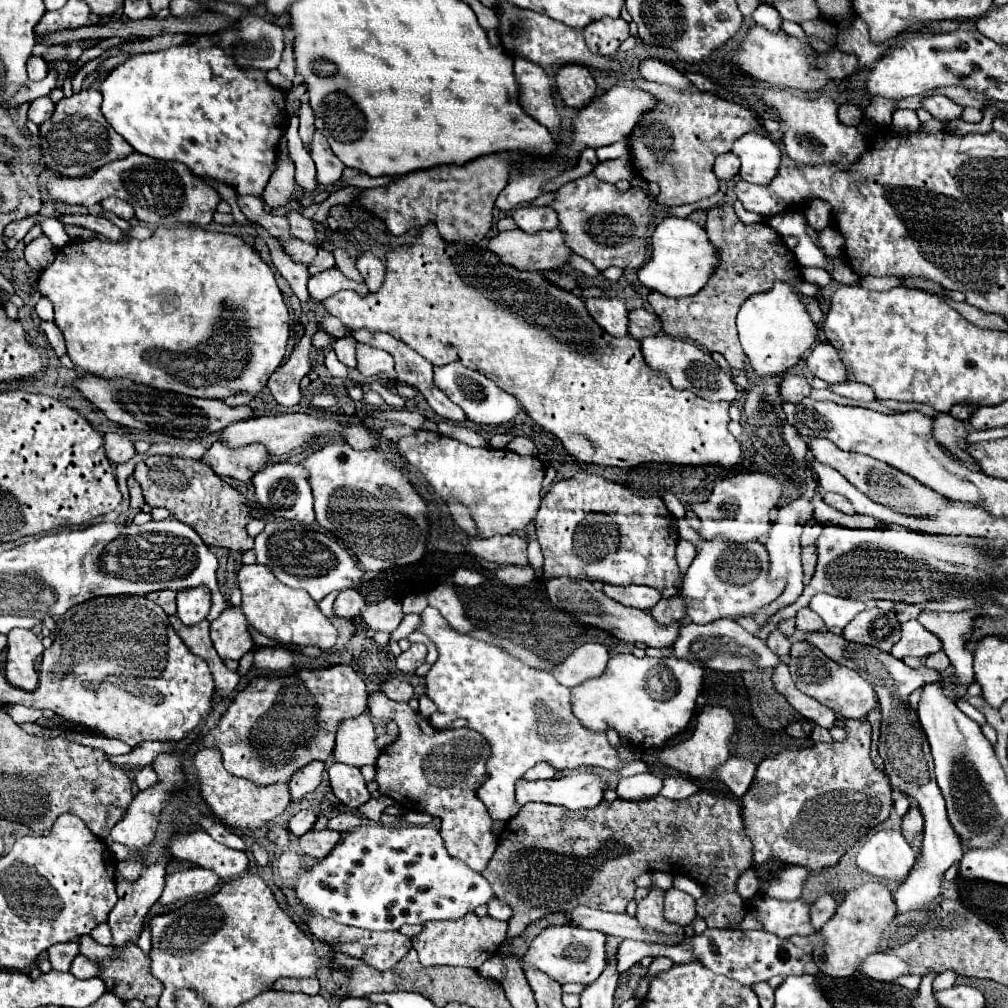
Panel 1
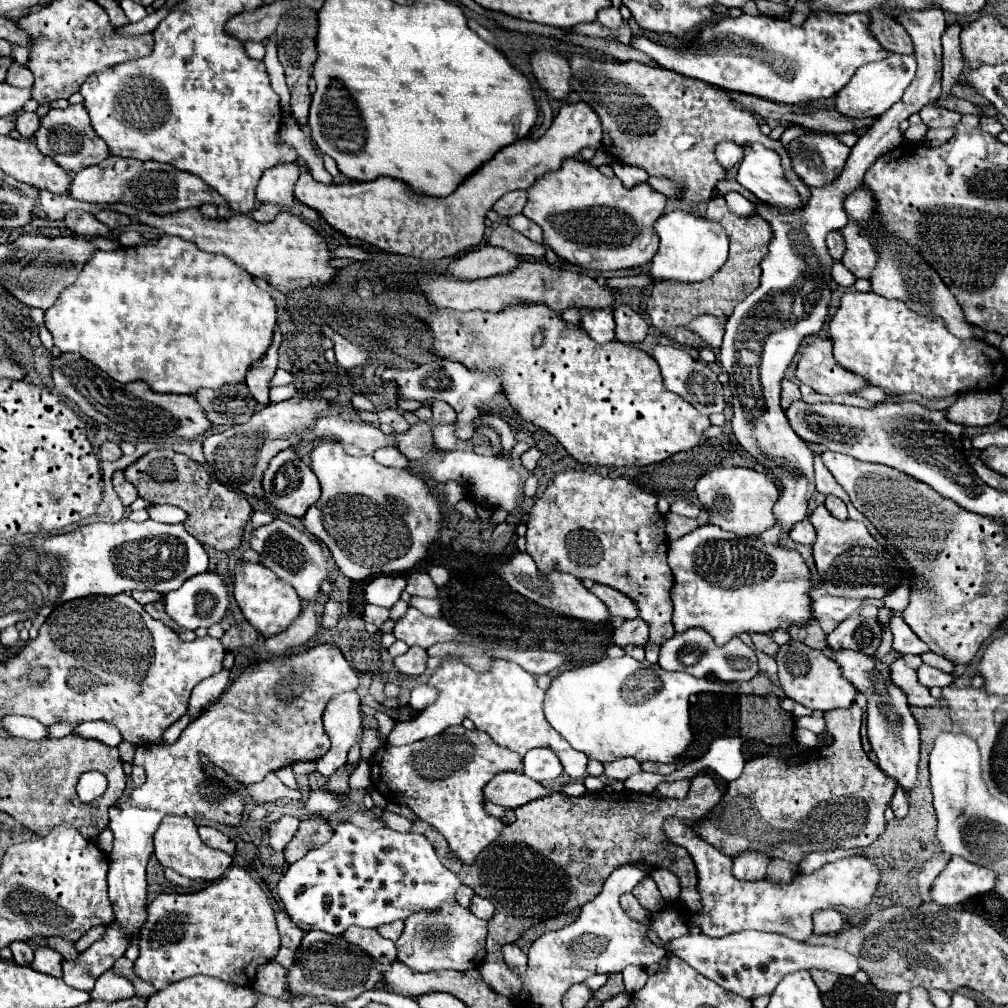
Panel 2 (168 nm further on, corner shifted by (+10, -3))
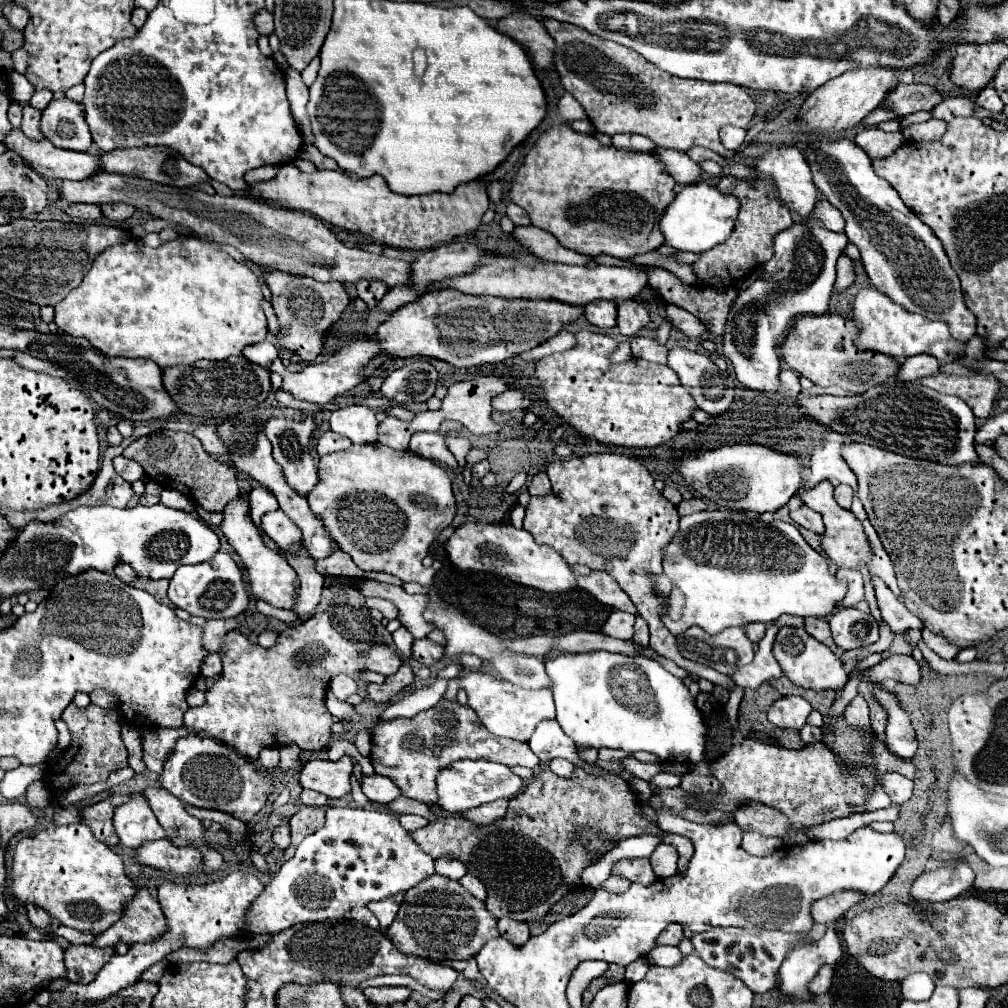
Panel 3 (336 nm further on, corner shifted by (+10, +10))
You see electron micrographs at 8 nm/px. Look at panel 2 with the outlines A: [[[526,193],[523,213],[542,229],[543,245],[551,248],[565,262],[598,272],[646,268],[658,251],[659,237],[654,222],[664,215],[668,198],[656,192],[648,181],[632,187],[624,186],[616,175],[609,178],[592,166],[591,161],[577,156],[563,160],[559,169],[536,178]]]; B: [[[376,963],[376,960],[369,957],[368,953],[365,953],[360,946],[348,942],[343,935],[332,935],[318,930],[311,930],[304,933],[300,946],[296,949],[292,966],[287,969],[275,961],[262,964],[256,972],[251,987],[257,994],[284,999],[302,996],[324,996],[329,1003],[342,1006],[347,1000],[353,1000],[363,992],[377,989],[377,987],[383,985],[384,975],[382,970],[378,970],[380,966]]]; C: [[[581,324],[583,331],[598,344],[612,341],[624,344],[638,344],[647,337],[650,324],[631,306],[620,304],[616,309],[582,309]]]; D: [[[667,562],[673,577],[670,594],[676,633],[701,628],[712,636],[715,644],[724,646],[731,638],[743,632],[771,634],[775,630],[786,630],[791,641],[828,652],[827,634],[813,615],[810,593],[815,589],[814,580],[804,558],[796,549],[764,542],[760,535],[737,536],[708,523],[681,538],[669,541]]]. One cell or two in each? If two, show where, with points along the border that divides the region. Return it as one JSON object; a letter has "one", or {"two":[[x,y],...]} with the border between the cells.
{"A":"one","B":{"two":[[287,969],[285,973],[285,988],[290,997]]},"C":{"two":[[612,310],[614,337],[616,339]]},"D":{"two":[[814,619],[806,625],[792,625],[786,630]]}}

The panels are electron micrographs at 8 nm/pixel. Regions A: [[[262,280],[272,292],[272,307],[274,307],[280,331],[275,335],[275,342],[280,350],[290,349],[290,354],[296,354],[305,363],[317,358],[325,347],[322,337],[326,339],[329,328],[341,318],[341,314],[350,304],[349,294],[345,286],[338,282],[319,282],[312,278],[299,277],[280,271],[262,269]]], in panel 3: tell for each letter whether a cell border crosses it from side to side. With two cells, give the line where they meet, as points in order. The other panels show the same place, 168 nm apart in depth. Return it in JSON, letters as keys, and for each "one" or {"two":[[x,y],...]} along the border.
{"A":"one"}

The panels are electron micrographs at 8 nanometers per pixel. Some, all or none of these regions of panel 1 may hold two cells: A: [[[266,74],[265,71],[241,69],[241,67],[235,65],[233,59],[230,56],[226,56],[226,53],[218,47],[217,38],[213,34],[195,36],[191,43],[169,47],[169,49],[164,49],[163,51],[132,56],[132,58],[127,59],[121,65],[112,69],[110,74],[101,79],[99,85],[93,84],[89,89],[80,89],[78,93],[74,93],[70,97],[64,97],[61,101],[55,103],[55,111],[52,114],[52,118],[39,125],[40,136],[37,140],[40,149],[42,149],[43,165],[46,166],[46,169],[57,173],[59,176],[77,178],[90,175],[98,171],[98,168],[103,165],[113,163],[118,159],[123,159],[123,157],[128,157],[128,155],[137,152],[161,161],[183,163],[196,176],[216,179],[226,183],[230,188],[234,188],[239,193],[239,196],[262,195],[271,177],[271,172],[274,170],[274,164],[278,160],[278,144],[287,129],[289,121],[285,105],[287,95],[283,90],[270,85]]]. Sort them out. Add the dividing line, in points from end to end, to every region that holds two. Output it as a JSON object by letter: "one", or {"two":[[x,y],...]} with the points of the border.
{"A":{"two":[[99,85],[101,113],[107,122],[135,151]]}}

